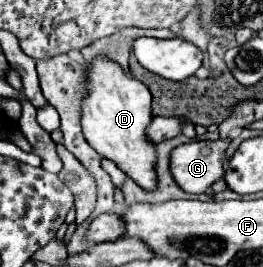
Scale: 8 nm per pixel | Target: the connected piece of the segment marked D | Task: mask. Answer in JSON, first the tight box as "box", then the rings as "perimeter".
{"box":[82,58,156,190],"perimeter":[[[106,58],[94,60],[88,74],[88,86],[90,94],[84,98],[82,112],[84,138],[102,158],[114,162],[142,190],[156,190],[156,144],[146,134],[146,128],[154,118],[150,110],[150,90]]]}

